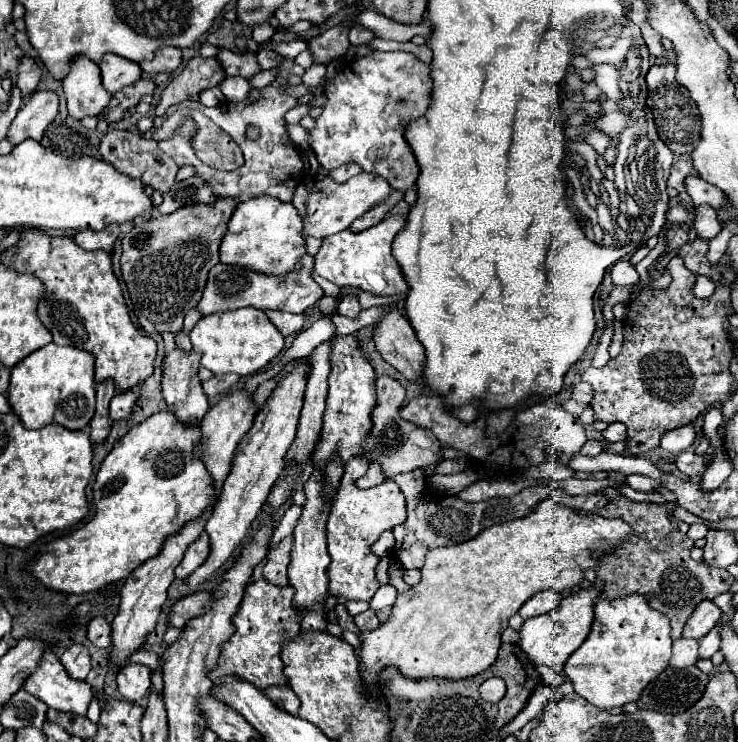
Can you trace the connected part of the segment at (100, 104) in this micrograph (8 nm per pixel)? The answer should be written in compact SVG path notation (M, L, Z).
M87 58L73 60L71 70L63 80L63 90L67 110L77 120L85 116L99 116L111 100L111 94L105 92L101 84L99 66Z

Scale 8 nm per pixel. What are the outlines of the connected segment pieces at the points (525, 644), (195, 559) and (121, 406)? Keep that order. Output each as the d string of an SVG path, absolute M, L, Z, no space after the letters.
M589 586L589 588L579 588L577 592L565 596L561 600L561 608L553 610L551 614L541 614L535 618L525 620L523 628L521 628L521 648L523 652L531 658L531 662L535 666L539 664L547 664L551 666L557 674L563 676L563 666L567 662L567 658L581 646L581 642L587 638L595 612L593 612L593 604L599 598L601 590L597 586Z
M203 532L195 542L191 542L191 546L187 546L181 564L175 568L175 576L187 578L207 560L207 556L209 556L209 536L207 532Z
M135 390L117 394L117 396L111 400L111 414L109 414L111 420L123 420L123 418L127 418L127 416L133 412L135 402L137 402L137 392L135 392Z

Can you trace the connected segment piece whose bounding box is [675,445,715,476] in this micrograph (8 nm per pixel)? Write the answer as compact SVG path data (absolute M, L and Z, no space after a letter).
M709 446L707 454L704 456L697 456L693 450L685 450L677 456L675 460L675 466L679 468L681 474L685 476L697 476L697 474L703 474L705 472L705 460L710 459L714 455L715 449L713 446Z

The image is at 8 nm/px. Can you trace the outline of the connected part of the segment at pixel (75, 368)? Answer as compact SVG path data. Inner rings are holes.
M47 344L11 368L7 402L29 430L61 424L67 430L85 428L95 414L95 360L89 352L71 346Z

